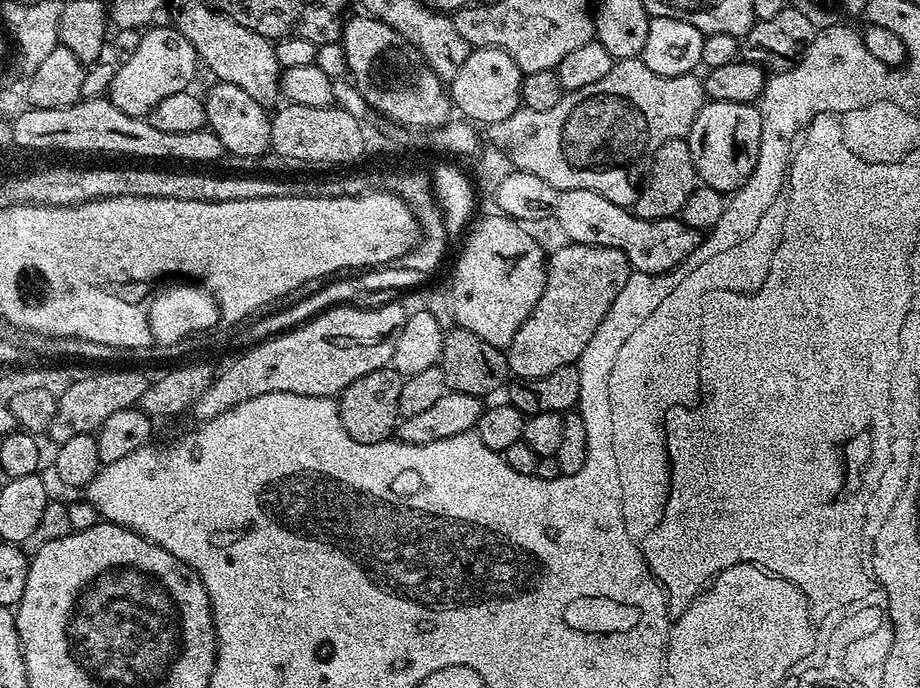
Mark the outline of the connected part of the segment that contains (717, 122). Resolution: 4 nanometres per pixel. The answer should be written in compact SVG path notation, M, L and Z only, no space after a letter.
M708 100L702 106L694 126L686 137L699 183L705 188L713 188L731 194L754 174L762 142L762 118L755 103L726 102Z

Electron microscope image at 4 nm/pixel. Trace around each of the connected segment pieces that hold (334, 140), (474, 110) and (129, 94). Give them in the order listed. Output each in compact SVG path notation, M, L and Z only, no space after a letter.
M285 103L284 108L277 107L271 113L270 148L284 160L297 160L300 164L352 164L365 155L361 121L356 120L346 110L329 106L298 106Z
M472 48L466 62L462 62L462 70L458 70L458 74L454 74L450 82L450 95L455 111L469 121L481 124L480 126L502 122L502 118L510 118L510 114L514 114L521 107L521 79L519 66L514 58L510 58L510 54L506 54L506 50Z
M152 26L143 33L144 36L136 44L136 49L124 60L121 68L112 73L112 81L106 97L122 113L147 117L162 102L162 98L170 98L170 94L187 92L193 87L192 79L198 69L198 57L194 46L174 26L156 28Z

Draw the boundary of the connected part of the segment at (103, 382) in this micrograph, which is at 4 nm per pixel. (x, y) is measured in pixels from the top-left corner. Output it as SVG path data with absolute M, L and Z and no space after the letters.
M120 366L115 370L100 370L104 372L96 372L93 376L84 374L68 388L63 389L56 401L56 413L52 425L48 427L47 435L53 436L57 445L62 445L78 434L99 432L102 422L106 422L110 414L118 414L118 410L137 407L142 394L146 394L150 380L132 368L135 367Z

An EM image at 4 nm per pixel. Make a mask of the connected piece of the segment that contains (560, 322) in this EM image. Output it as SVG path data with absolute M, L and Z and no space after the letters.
M565 244L565 248L547 257L544 288L538 302L506 349L509 373L521 380L542 378L562 370L562 366L576 364L630 275L630 265L622 250L597 244Z

